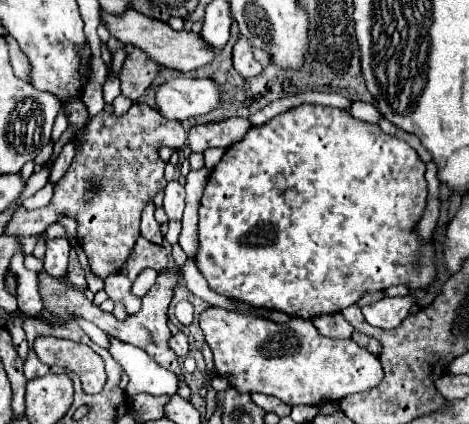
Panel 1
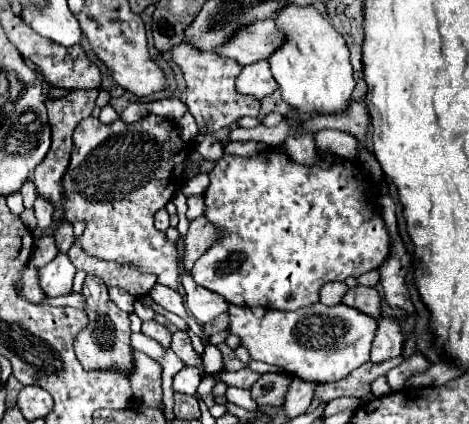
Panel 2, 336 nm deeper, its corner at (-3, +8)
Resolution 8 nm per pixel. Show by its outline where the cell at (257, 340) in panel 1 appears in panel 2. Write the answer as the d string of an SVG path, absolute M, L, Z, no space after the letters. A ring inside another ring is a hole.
M321 302L293 312L267 310L263 318L255 318L249 308L229 306L229 332L241 338L241 346L249 350L253 360L261 360L283 368L289 376L307 382L337 382L369 360L371 340L377 320L353 310L345 304L325 306Z

